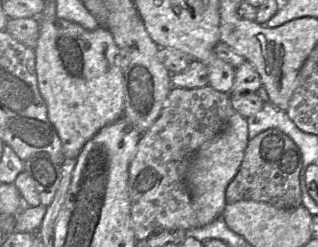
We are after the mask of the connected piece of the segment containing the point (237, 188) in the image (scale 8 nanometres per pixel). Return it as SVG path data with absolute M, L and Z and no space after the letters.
M268 129L248 141L240 168L225 191L227 204L249 200L279 209L302 205L300 170L302 155L296 144L278 129Z

